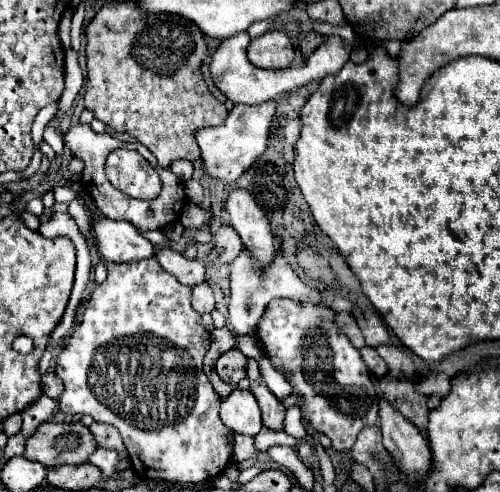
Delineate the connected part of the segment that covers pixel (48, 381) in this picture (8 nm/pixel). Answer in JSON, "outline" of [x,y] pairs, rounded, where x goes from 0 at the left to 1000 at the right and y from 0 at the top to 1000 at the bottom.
{"outline":[[[96,756],[96,760],[80,764],[80,785],[84,785],[84,797],[100,809],[120,809],[120,801],[128,793],[124,772],[108,756]]]}

